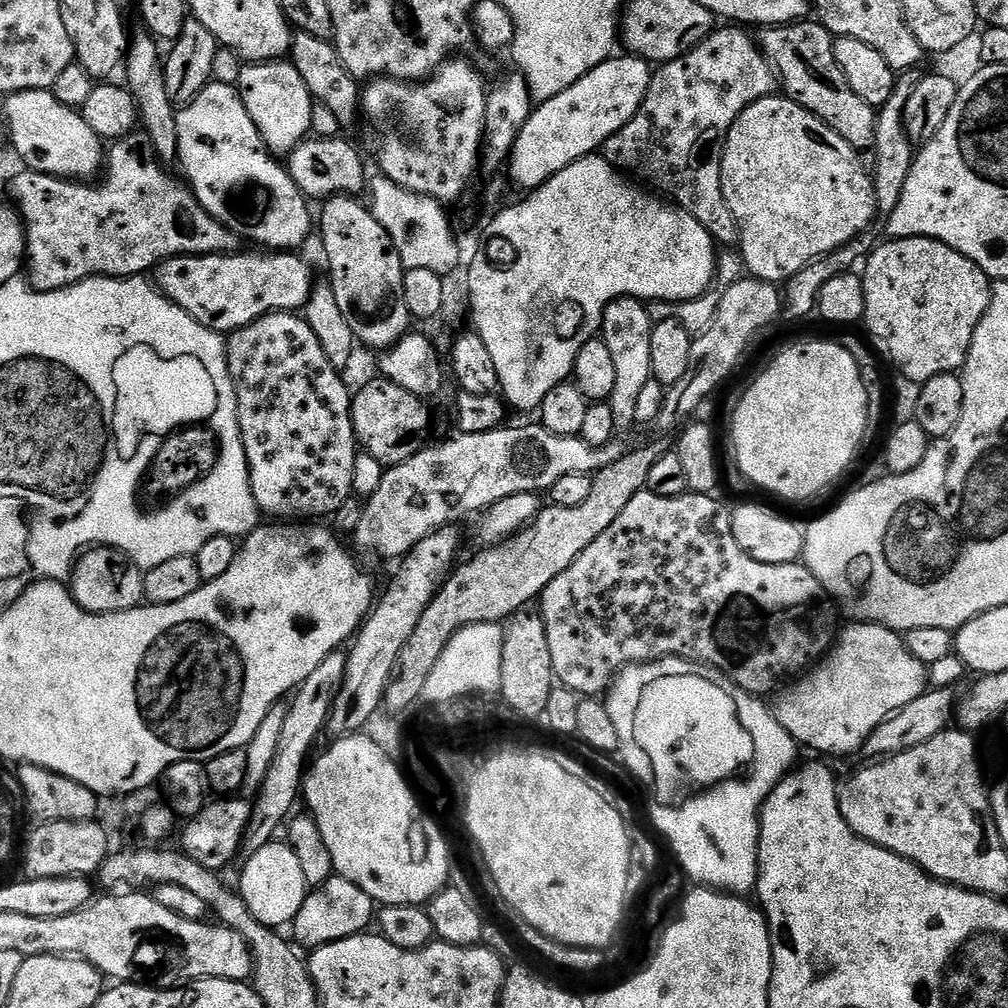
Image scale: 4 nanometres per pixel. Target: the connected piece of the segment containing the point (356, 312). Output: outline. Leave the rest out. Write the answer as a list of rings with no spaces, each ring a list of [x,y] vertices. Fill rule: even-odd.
[[[337,194],[323,201],[324,209],[318,212],[318,236],[324,243],[324,256],[328,259],[328,276],[334,298],[338,298],[338,306],[346,318],[350,330],[354,330],[357,341],[368,348],[387,350],[409,335],[410,317],[406,310],[406,298],[402,294],[402,282],[406,271],[402,258],[398,258],[398,250],[394,242],[390,242],[390,234],[382,230],[382,222],[374,218],[371,207],[359,204],[352,194]]]

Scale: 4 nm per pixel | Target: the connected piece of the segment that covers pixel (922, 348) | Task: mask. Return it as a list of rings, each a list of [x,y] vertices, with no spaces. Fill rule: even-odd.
[[[923,236],[905,240],[888,238],[885,241],[885,244],[884,241],[877,243],[862,271],[866,290],[862,324],[868,327],[867,339],[871,347],[881,357],[884,355],[897,368],[895,371],[899,375],[919,384],[938,374],[959,373],[968,361],[974,330],[978,330],[978,322],[982,322],[992,301],[993,281],[977,264],[970,262],[970,258],[937,240]]]

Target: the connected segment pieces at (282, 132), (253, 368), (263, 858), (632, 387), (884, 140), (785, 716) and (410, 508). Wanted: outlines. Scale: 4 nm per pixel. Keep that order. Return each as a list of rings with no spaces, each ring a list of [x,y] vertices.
[[[287,59],[268,60],[264,64],[245,63],[240,70],[238,88],[250,122],[258,126],[258,134],[273,156],[287,158],[309,139],[314,101],[310,90],[306,90],[306,82],[302,82],[302,74],[298,74]]]
[[[271,312],[268,316],[250,322],[250,326],[242,326],[236,332],[227,337],[226,347],[228,350],[228,369],[232,385],[236,391],[236,413],[240,423],[240,437],[242,446],[246,454],[248,463],[248,473],[250,474],[250,490],[254,494],[254,502],[260,508],[265,517],[275,518],[280,522],[316,522],[319,516],[335,517],[336,512],[347,500],[353,499],[352,483],[354,482],[354,464],[358,453],[356,435],[352,425],[352,398],[353,393],[348,392],[344,385],[341,373],[326,358],[322,350],[322,345],[318,342],[318,337],[314,335],[314,330],[304,321],[303,315],[291,312]]]
[[[273,840],[262,849],[251,853],[240,876],[238,891],[255,920],[268,927],[282,928],[289,925],[301,909],[308,893],[298,856],[289,845]]]
[[[623,296],[622,299],[614,301],[604,312],[602,338],[610,350],[615,367],[614,394],[610,394],[606,403],[614,414],[614,426],[618,430],[624,430],[636,424],[634,413],[640,391],[646,387],[646,382],[652,380],[650,334],[653,323],[645,301],[635,300],[629,296]]]
[[[904,74],[899,77],[894,86],[894,94],[890,94],[890,102],[886,102],[876,113],[876,169],[871,169],[870,175],[874,194],[876,195],[876,211],[881,217],[887,218],[894,214],[894,206],[902,198],[902,190],[906,190],[906,178],[910,178],[912,161],[914,159],[914,145],[904,129],[904,111],[906,102],[910,102],[910,94],[914,94],[917,77]]]
[[[852,622],[849,625],[849,628],[845,632],[843,629],[835,637],[834,643],[827,655],[811,670],[805,671],[803,675],[793,679],[787,686],[781,687],[775,693],[774,699],[776,701],[771,701],[770,704],[773,714],[776,715],[777,722],[793,736],[797,745],[804,747],[805,744],[806,747],[813,748],[816,752],[825,752],[828,756],[848,756],[851,752],[859,753],[864,747],[866,738],[870,738],[870,734],[874,734],[874,730],[882,721],[888,716],[895,714],[902,706],[906,706],[906,702],[914,702],[914,698],[918,698],[929,687],[926,665],[918,662],[918,658],[914,658],[914,654],[910,654],[910,650],[904,645],[904,637],[899,631],[885,628],[883,624],[869,624],[867,622]]]
[[[539,422],[525,428],[508,427],[482,434],[460,432],[445,444],[425,446],[414,458],[385,467],[378,490],[364,500],[362,519],[351,533],[355,551],[395,561],[431,532],[455,525],[460,522],[456,520],[467,516],[475,517],[491,504],[502,502],[502,498],[527,492],[547,493],[566,474],[592,476],[618,462],[626,451],[619,442],[591,448],[579,436],[550,434]]]

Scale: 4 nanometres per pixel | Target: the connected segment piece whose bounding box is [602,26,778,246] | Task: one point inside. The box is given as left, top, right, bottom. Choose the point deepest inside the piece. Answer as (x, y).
(674, 143)

